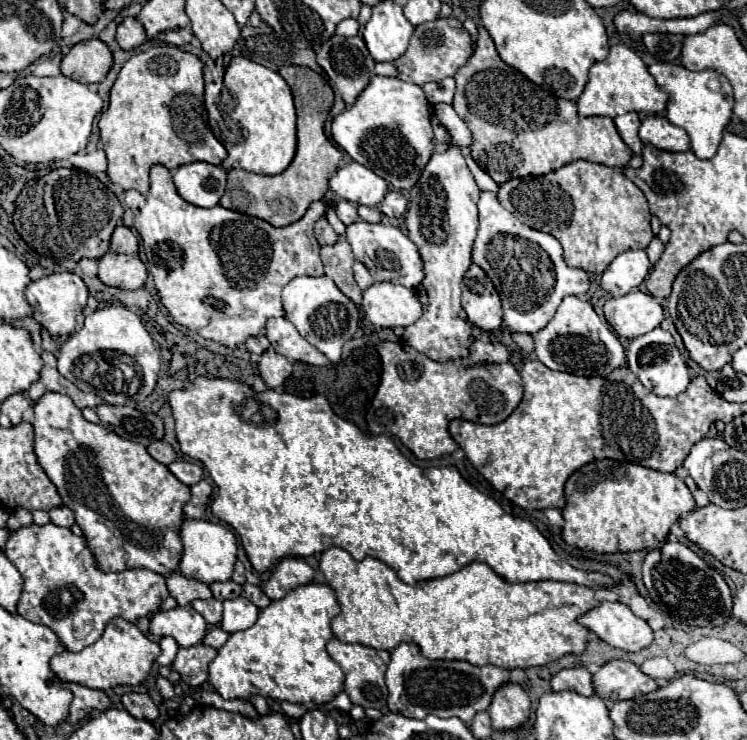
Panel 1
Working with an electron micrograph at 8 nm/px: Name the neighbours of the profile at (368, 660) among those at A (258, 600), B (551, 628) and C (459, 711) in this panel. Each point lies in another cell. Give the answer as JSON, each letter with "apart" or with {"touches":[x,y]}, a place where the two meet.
{"A":"apart","B":{"touches":[361,644]},"C":{"touches":[385,680]}}

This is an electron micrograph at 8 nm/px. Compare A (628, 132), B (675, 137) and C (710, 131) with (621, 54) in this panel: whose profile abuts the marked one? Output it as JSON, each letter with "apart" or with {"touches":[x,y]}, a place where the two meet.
{"A":{"touches":[625,113]},"B":{"touches":[655,114]},"C":{"touches":[659,87]}}

